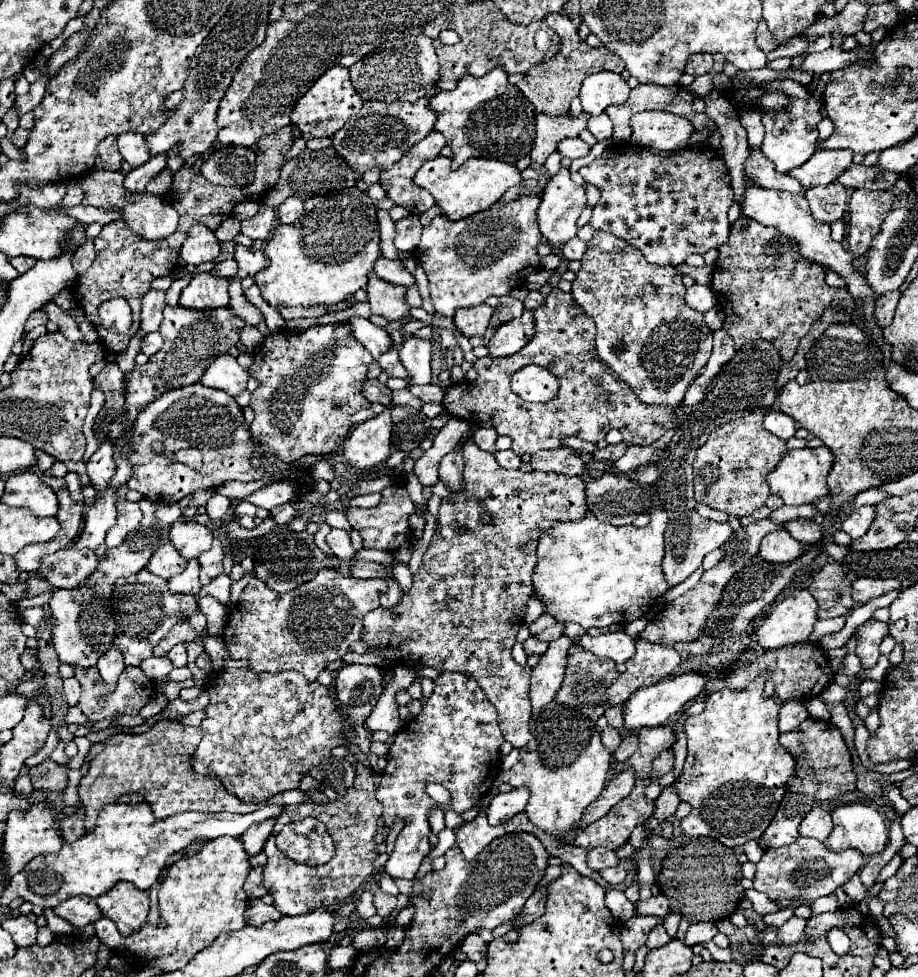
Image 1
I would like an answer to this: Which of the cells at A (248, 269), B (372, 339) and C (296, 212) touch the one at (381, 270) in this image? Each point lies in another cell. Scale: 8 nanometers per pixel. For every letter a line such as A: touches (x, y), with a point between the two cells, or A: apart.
A: apart
B: apart
C: apart

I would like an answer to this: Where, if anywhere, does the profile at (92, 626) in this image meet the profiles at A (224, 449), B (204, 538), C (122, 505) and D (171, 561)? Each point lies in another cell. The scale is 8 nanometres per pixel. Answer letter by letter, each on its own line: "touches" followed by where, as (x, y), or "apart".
A: touches (149, 500)
B: touches (168, 533)
C: touches (130, 530)
D: touches (153, 552)

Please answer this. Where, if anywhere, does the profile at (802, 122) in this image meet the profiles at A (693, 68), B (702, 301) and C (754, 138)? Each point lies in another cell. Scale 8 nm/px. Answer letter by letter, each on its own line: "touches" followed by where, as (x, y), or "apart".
A: apart
B: apart
C: touches (764, 128)

